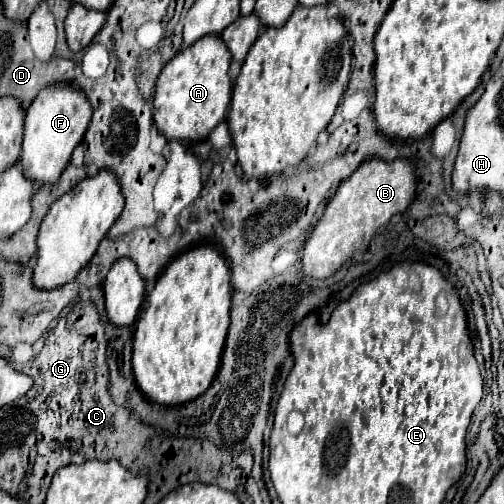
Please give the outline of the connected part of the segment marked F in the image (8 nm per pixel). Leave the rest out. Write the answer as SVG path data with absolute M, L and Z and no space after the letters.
M58 82L38 92L24 120L24 142L22 142L22 156L20 156L24 174L34 182L54 184L60 178L66 164L70 162L72 150L82 142L90 118L92 118L92 106L82 90Z

